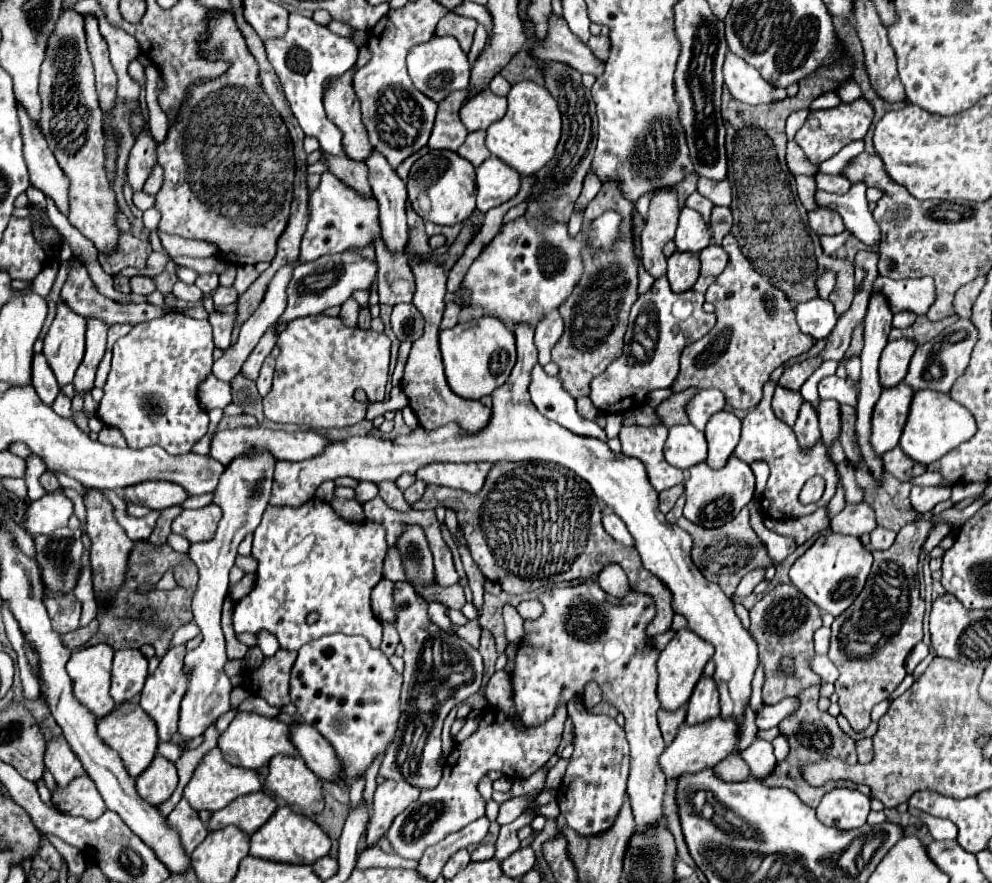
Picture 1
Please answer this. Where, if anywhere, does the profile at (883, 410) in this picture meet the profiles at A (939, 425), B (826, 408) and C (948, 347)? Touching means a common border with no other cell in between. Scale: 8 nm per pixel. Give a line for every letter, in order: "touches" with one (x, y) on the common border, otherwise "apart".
A: touches (906, 417)
B: apart
C: touches (908, 385)

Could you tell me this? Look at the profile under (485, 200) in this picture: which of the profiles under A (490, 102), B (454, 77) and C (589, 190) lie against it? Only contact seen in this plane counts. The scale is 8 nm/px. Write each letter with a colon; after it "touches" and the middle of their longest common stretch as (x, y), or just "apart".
A: apart
B: apart
C: apart

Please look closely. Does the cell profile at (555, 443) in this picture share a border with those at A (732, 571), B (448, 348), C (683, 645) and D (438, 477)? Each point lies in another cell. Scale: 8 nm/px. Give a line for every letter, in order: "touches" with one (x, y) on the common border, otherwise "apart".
A: touches (693, 561)
B: touches (515, 360)
C: touches (703, 639)
D: touches (453, 462)

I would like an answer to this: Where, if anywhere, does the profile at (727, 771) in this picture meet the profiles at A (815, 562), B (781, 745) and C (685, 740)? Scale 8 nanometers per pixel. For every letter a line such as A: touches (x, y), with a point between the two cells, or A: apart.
A: apart
B: apart
C: touches (723, 759)

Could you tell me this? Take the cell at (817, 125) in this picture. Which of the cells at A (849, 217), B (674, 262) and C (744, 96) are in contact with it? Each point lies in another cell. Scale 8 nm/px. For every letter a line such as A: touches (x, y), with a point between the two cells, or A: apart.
A: apart
B: apart
C: apart

